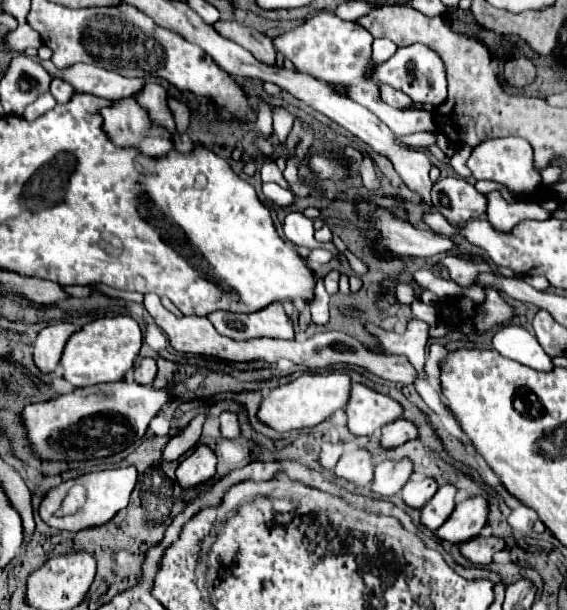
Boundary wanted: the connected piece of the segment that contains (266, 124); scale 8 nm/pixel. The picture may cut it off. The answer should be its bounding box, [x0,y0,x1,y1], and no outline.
[256,100,274,136]

